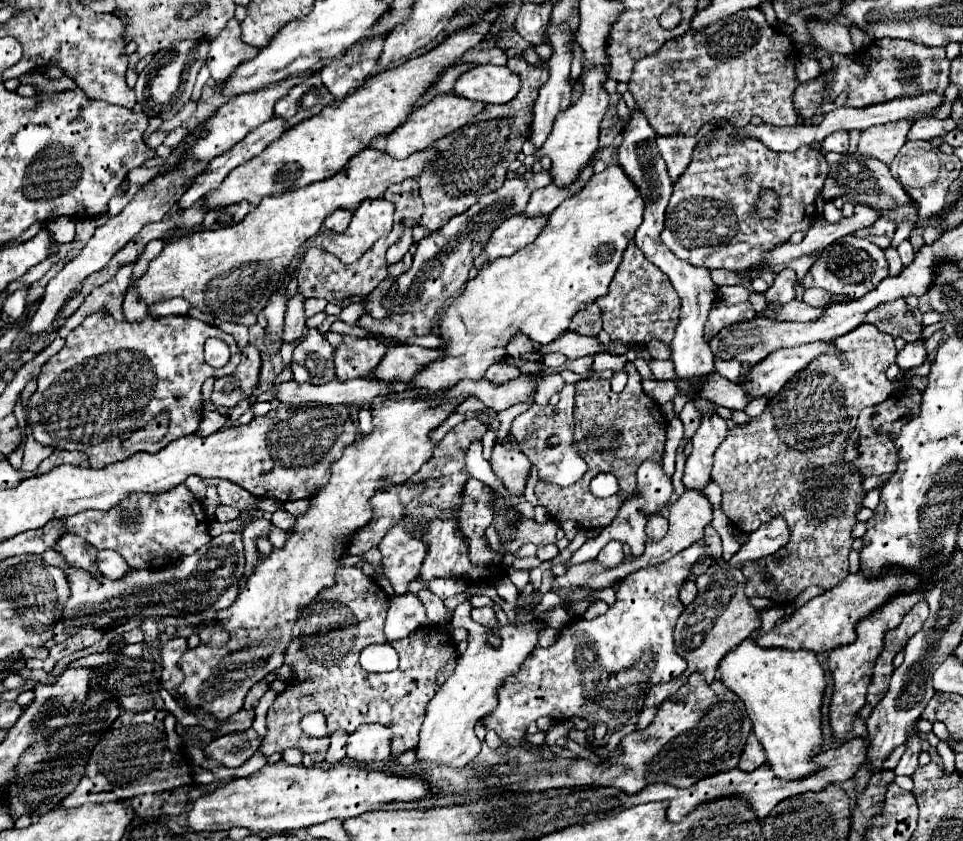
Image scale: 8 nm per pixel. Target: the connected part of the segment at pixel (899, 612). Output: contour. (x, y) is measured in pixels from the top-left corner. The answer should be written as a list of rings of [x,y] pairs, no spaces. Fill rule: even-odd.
[[[918,590],[912,594],[896,594],[896,598],[890,598],[884,606],[874,610],[872,614],[866,614],[858,624],[856,624],[856,642],[848,646],[840,646],[830,652],[828,666],[834,674],[834,696],[830,704],[830,724],[834,730],[836,738],[844,738],[852,730],[852,720],[856,718],[858,710],[866,702],[866,688],[872,680],[874,674],[874,662],[884,650],[884,634],[896,626],[900,626],[902,618],[912,610],[912,606],[920,600],[924,600],[926,590]]]

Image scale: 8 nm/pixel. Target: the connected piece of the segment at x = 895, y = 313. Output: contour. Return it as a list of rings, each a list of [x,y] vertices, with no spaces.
[[[904,300],[886,302],[876,310],[866,314],[866,322],[874,324],[878,330],[890,336],[902,336],[908,340],[922,340],[922,324],[914,318],[914,312],[906,306]]]

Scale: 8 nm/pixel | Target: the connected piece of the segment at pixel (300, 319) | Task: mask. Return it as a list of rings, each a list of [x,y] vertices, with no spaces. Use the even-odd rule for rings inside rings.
[[[296,294],[294,298],[290,298],[288,302],[288,310],[286,310],[286,320],[284,320],[284,334],[282,334],[282,342],[286,344],[294,344],[302,338],[304,334],[304,300],[300,298],[300,294]]]

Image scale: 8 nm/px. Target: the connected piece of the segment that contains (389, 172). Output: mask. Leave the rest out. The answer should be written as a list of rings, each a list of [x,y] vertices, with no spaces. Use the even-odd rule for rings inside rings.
[[[366,148],[348,164],[348,170],[338,174],[336,178],[316,182],[316,184],[300,188],[300,190],[292,190],[288,194],[282,194],[280,198],[266,196],[260,202],[260,206],[250,210],[250,214],[234,226],[220,228],[220,230],[200,230],[194,234],[186,234],[178,240],[166,242],[164,250],[150,262],[146,274],[136,282],[136,290],[146,304],[154,304],[160,300],[170,300],[170,298],[180,296],[180,298],[186,298],[192,306],[198,306],[204,314],[210,314],[210,316],[218,314],[218,318],[222,318],[222,320],[252,326],[252,324],[256,324],[256,316],[260,314],[260,310],[264,310],[270,296],[276,292],[280,272],[290,268],[290,262],[296,256],[296,252],[300,250],[300,246],[308,238],[312,238],[320,232],[322,222],[334,210],[342,208],[342,210],[354,212],[364,200],[382,198],[390,184],[398,184],[398,182],[404,182],[408,178],[418,178],[424,172],[424,168],[430,162],[436,162],[438,158],[440,158],[440,154],[436,148],[416,152],[404,160],[396,160],[386,152]]]

